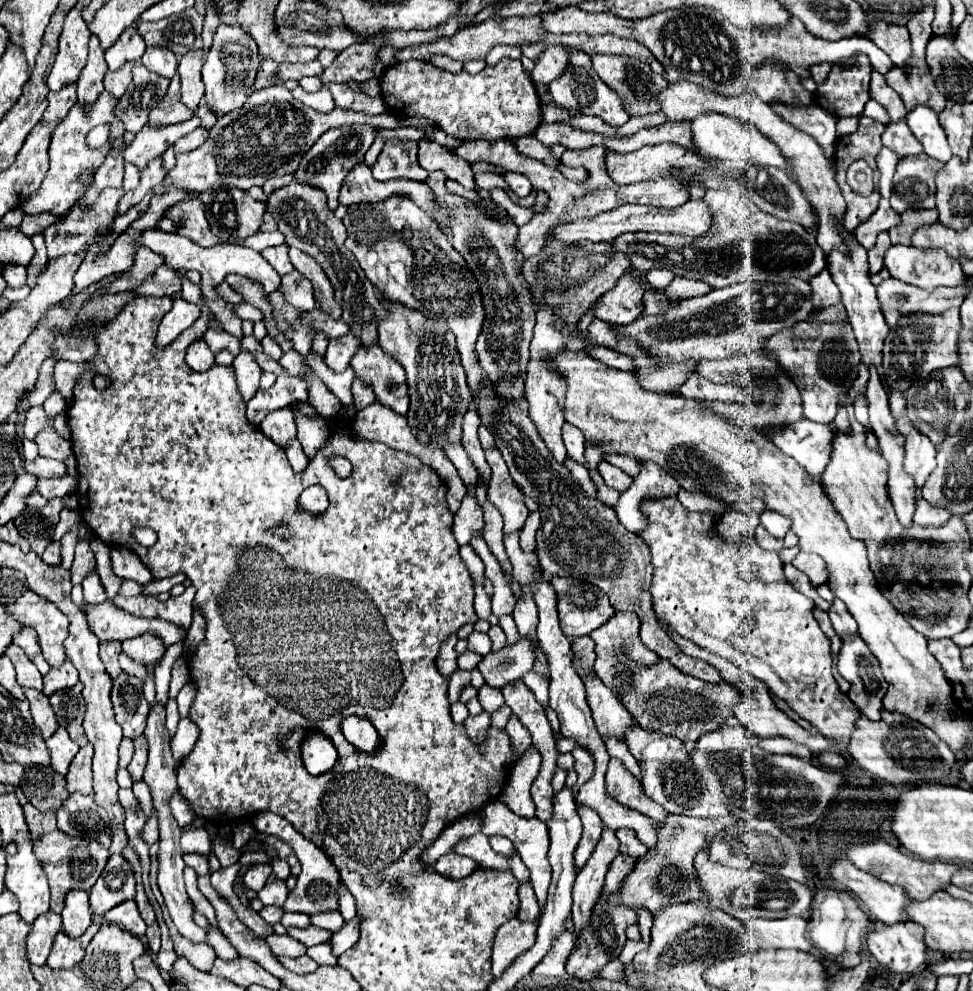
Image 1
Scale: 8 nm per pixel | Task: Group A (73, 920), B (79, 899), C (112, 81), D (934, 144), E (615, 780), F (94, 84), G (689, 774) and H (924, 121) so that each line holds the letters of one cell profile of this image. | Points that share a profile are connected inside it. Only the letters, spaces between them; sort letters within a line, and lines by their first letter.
A B
C
D H
E
F
G

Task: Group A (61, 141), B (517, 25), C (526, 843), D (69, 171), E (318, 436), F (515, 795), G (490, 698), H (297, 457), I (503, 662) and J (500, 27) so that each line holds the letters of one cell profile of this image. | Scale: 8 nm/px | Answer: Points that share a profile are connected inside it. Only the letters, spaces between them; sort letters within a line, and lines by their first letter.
A D
B J
C
E
F
G
H
I

